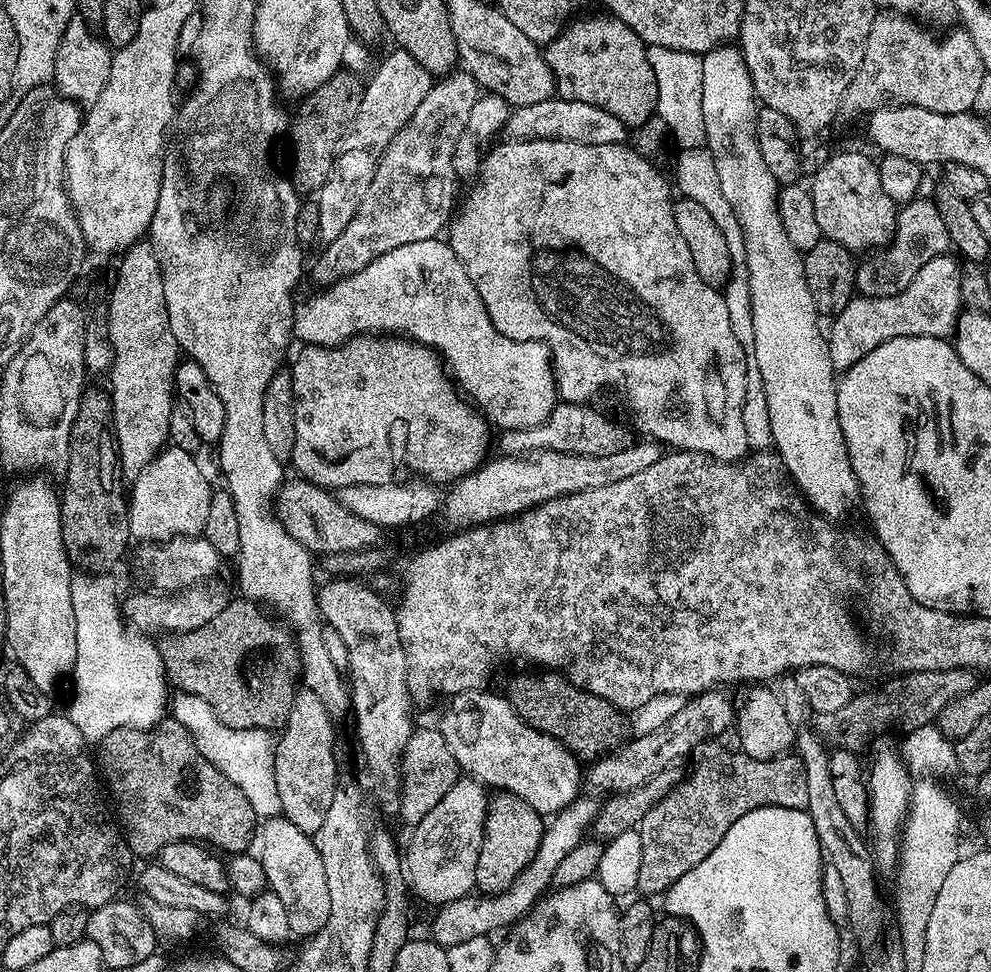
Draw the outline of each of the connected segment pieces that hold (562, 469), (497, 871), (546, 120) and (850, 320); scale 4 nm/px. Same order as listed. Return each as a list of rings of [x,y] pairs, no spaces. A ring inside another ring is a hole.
[[[651,438],[641,441],[641,444],[629,443],[616,452],[601,456],[538,452],[523,456],[501,455],[500,460],[489,459],[475,472],[460,477],[449,487],[452,489],[443,497],[442,513],[450,523],[460,524],[456,526],[464,526],[469,522],[494,522],[499,518],[511,517],[521,510],[534,508],[537,504],[545,504],[548,500],[569,492],[622,482],[622,478],[630,478],[630,474],[638,474],[646,470],[646,466],[654,466],[654,462],[661,458],[662,448],[657,441]]]
[[[497,791],[489,799],[485,814],[484,841],[478,850],[476,888],[484,894],[495,894],[512,887],[514,878],[518,878],[534,858],[545,827],[541,813],[536,812],[534,806],[522,802],[522,798],[512,792]]]
[[[559,98],[516,108],[508,119],[506,132],[513,140],[569,140],[582,142],[586,146],[622,144],[630,136],[629,128],[618,118],[614,118],[614,114],[609,114],[598,106],[590,106],[590,102]]]
[[[948,254],[935,256],[933,260],[926,262],[926,266],[922,266],[922,270],[918,270],[914,282],[910,282],[910,286],[906,286],[906,290],[902,290],[890,298],[870,298],[857,295],[852,299],[846,306],[846,310],[839,312],[831,321],[832,332],[830,328],[826,336],[833,369],[843,370],[854,366],[854,362],[858,362],[858,358],[862,358],[870,350],[874,350],[874,346],[882,346],[882,342],[895,336],[951,337],[955,333],[956,320],[962,311],[962,301],[960,298],[960,264],[952,261],[950,257],[951,255]]]

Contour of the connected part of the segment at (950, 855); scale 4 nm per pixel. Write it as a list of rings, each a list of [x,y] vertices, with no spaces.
[[[928,776],[925,780],[917,779],[912,786],[912,800],[908,803],[908,817],[899,835],[900,859],[895,869],[896,896],[900,901],[894,908],[894,924],[900,928],[916,928],[923,930],[930,922],[930,913],[934,911],[934,902],[938,898],[938,890],[942,890],[942,882],[946,882],[946,874],[954,870],[956,861],[962,855],[960,849],[960,808],[956,800],[935,780]]]

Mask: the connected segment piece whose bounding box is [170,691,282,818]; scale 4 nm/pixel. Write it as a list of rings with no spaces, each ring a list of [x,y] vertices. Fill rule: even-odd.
[[[177,691],[170,700],[171,719],[182,722],[190,730],[200,753],[242,794],[258,818],[279,817],[282,798],[278,798],[278,783],[275,782],[276,743],[273,733],[267,728],[235,728],[226,726],[218,714],[202,698],[189,692]]]

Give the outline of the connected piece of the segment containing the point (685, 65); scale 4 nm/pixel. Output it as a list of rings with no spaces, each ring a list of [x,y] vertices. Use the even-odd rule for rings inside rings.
[[[649,47],[648,57],[656,83],[655,115],[666,122],[671,143],[677,149],[705,147],[704,87],[702,86],[702,59],[695,52]]]

